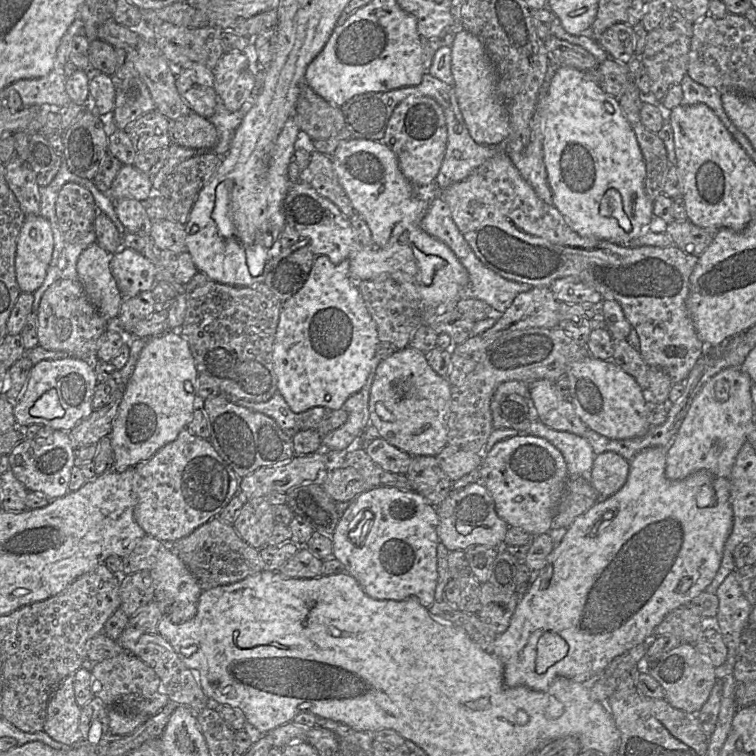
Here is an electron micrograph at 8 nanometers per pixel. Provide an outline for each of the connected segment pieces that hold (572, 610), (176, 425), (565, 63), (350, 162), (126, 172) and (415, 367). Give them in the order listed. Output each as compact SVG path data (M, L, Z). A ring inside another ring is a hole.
M669 445L645 448L635 455L629 463L624 486L579 516L548 555L530 591L520 596L508 628L494 640L492 654L502 663L505 686L546 691L559 676L586 682L600 674L616 656L636 644L649 642L654 628L666 614L685 606L711 584L733 525L730 480L716 478L706 470L682 480L668 479L665 475L668 448ZM703 485L712 485L715 491L716 502L711 507L699 508L696 504L696 495ZM686 577L692 579L692 585L681 591L681 582ZM549 631L565 640L567 654L544 673L538 673L535 669L537 643Z
M168 330L161 335L151 337L142 349L136 367L125 386L124 396L113 422L110 438L115 453L116 472L123 473L128 468L147 461L162 447L176 440L180 432L187 428L192 421L194 411L203 409L204 399L197 395L199 392L198 375L189 343L180 334L180 330ZM186 381L194 386L193 392L185 390Z
M550 35L544 40L549 64L554 67L571 67L580 71L598 68L598 61L586 49Z
M357 138L343 140L339 142L331 160L354 212L369 226L374 246L385 246L393 226L400 221L420 225L430 203L419 195L419 188L424 185L415 185L405 178L396 155L385 144Z
M123 165L111 185L110 197L114 201L136 199L143 202L154 193L152 178L134 165Z
M409 346L396 349L377 367L370 389L370 425L386 441L411 456L436 456L447 445L448 418L451 404L451 384L430 366L424 353Z

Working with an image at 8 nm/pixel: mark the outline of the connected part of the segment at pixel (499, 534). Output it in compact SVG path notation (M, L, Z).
M481 482L451 490L448 496L435 506L439 517L438 537L444 546L451 551L466 551L475 545L495 548L504 547L508 524L498 516L492 496Z

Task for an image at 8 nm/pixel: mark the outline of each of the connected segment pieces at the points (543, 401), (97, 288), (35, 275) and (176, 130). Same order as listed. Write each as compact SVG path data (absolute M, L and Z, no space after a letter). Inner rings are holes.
M536 380L529 384L529 392L539 421L554 430L584 437L588 426L577 415L573 403L563 398L555 382Z
M97 242L87 247L77 261L78 279L90 301L107 321L114 321L123 302L111 270L112 255Z
M40 214L26 215L15 258L21 292L34 293L44 282L52 260L54 237L50 222Z
M194 111L172 121L170 136L180 146L199 150L211 150L218 141L215 126Z

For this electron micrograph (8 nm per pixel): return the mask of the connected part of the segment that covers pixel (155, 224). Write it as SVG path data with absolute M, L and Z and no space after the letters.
M168 219L152 221L149 235L160 250L170 250L178 255L187 250L185 224Z

